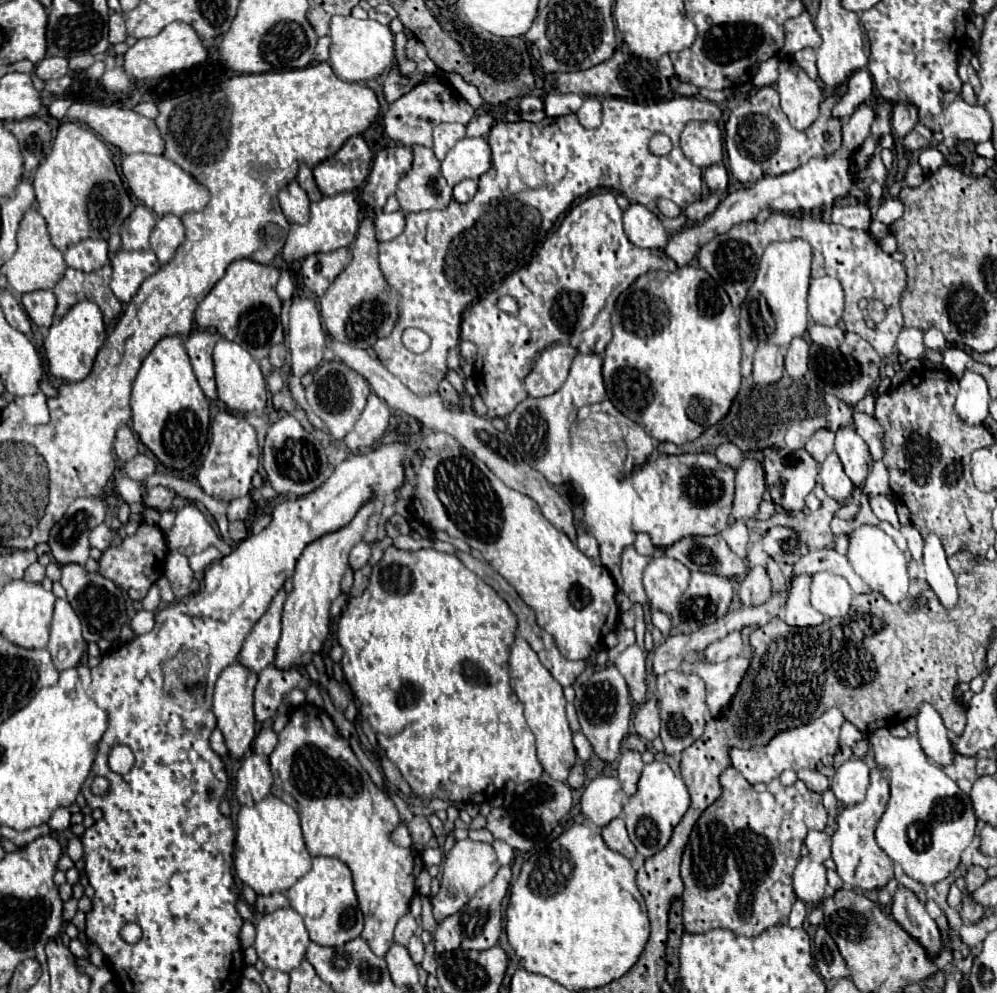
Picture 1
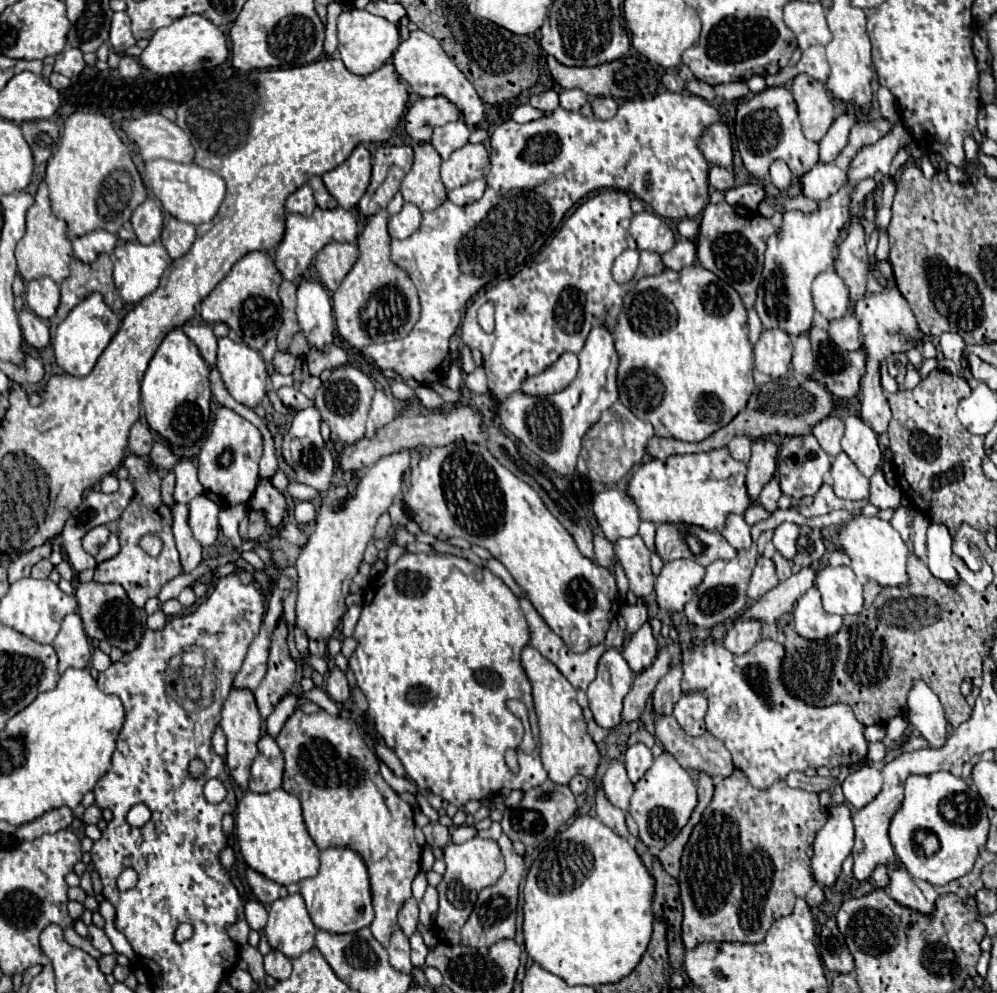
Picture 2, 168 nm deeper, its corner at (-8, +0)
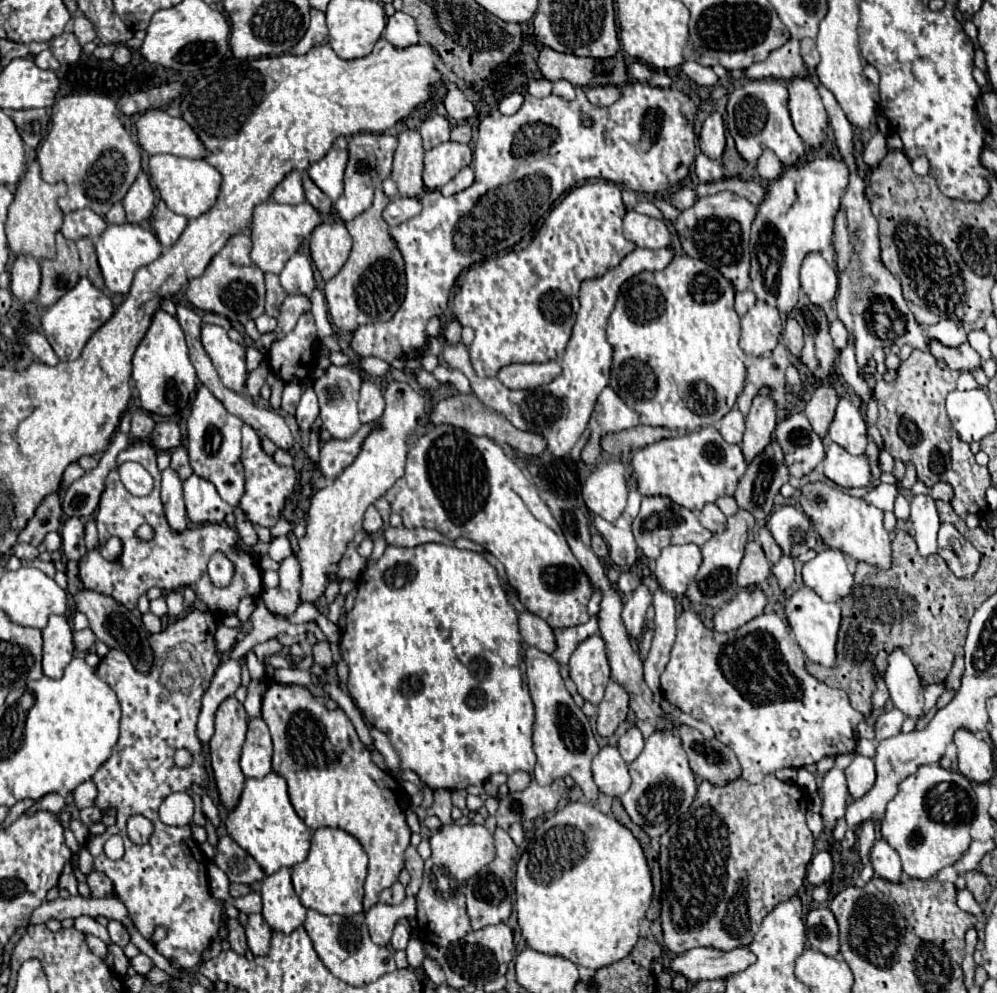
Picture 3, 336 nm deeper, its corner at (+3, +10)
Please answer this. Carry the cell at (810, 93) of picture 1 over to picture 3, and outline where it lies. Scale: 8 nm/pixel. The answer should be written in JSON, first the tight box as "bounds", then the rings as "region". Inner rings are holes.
{"bounds":[787,78,827,148],"region":[[[793,78],[787,84],[789,112],[797,134],[807,146],[819,148],[825,140],[827,112],[811,78]]]}

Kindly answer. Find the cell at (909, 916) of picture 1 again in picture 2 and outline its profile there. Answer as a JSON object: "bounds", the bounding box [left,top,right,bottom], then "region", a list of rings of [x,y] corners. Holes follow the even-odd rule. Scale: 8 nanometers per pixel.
{"bounds":[886,868,934,914],"region":[[[894,868],[890,872],[890,884],[886,886],[886,892],[902,906],[914,908],[924,914],[932,914],[934,910],[934,906],[924,898],[924,894],[920,892],[920,888],[914,884],[914,880],[904,868]]]}

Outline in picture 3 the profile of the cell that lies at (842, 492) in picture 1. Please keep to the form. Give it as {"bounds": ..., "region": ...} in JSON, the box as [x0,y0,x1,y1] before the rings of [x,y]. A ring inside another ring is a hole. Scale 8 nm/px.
{"bounds":[823,442,871,488],"region":[[[831,442],[825,448],[825,460],[823,460],[823,472],[825,476],[843,488],[857,488],[857,486],[869,486],[871,472],[869,462],[865,454],[851,456],[841,450],[835,442]]]}

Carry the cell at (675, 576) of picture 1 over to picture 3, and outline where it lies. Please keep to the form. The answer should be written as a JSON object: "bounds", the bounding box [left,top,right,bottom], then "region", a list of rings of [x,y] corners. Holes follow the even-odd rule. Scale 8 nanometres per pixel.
{"bounds":[655,544,701,596],"region":[[[695,544],[667,546],[655,564],[655,578],[665,592],[681,596],[701,564],[701,548]]]}

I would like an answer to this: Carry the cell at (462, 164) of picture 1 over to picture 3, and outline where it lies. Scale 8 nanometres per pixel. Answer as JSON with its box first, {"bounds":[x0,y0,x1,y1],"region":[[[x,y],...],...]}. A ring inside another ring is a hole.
{"bounds":[423,142,471,190],"region":[[[443,142],[425,154],[423,182],[429,190],[445,186],[461,168],[471,164],[471,148],[461,142]]]}

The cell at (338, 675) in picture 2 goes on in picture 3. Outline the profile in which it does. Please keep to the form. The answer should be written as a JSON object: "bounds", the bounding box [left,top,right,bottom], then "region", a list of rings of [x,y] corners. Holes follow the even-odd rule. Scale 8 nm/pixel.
{"bounds":[313,642,333,670],"region":[[[317,642],[313,646],[313,660],[317,666],[329,670],[333,666],[333,660],[331,660],[331,650],[329,650],[329,644],[327,642]]]}

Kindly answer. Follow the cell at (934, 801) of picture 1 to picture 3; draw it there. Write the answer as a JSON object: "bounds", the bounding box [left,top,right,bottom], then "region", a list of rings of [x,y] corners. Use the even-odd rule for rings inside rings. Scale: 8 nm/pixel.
{"bounds":[881,764,977,880],"region":[[[939,764],[921,766],[915,774],[907,776],[899,784],[897,796],[887,804],[885,818],[881,820],[881,834],[889,842],[889,846],[899,852],[901,862],[903,862],[903,872],[911,878],[927,880],[935,876],[941,868],[955,864],[961,858],[961,854],[969,848],[971,844],[969,828],[975,814],[977,814],[977,806],[975,806],[973,788],[971,788],[971,782],[963,774],[945,770]]]}

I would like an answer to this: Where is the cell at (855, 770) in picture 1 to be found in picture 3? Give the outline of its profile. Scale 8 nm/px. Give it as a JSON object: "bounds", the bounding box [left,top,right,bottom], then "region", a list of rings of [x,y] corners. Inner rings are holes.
{"bounds":[845,756,875,800],"region":[[[855,756],[853,762],[845,770],[845,776],[847,776],[849,794],[855,800],[861,798],[865,792],[871,790],[873,782],[875,782],[875,766],[873,766],[873,760],[871,758],[865,758],[865,756]]]}

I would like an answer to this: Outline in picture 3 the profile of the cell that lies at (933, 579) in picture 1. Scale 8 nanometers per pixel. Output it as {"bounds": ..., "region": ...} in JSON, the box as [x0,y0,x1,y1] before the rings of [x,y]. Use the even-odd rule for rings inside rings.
{"bounds":[911,496,939,556],"region":[[[913,496],[911,500],[911,518],[913,522],[913,540],[917,542],[921,556],[931,556],[937,552],[937,530],[939,516],[931,496]]]}

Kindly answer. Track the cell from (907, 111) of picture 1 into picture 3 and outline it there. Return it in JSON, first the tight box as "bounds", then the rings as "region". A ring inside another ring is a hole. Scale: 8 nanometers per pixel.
{"bounds":[751,154,849,314],"region":[[[817,154],[801,166],[785,168],[785,172],[767,188],[767,198],[759,204],[757,218],[751,226],[751,290],[759,302],[775,306],[781,314],[791,314],[799,298],[799,268],[809,252],[821,252],[833,244],[833,222],[839,204],[847,192],[849,168],[843,158]]]}

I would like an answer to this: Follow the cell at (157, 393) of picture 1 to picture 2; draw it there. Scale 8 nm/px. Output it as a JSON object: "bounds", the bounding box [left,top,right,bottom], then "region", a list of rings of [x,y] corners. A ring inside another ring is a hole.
{"bounds":[142,328,210,446],"region":[[[174,328],[158,346],[142,380],[142,404],[148,426],[174,446],[192,446],[208,428],[210,398],[208,364],[204,362],[198,346],[180,328]]]}

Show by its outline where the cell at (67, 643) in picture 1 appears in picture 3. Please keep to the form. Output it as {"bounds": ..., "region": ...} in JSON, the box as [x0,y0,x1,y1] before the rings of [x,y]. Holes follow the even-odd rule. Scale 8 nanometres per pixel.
{"bounds":[43,616,73,678],"region":[[[49,616],[49,622],[43,628],[43,674],[49,678],[61,678],[73,652],[73,630],[67,616]]]}

